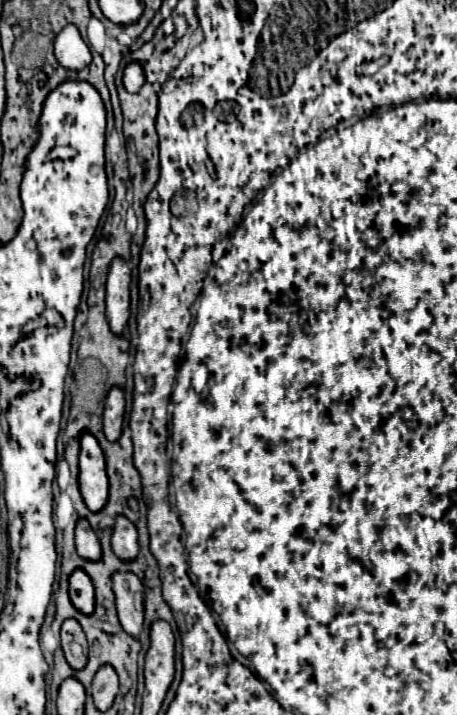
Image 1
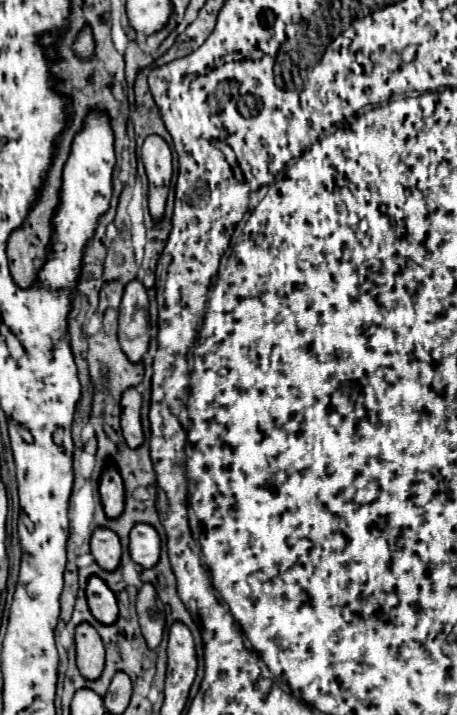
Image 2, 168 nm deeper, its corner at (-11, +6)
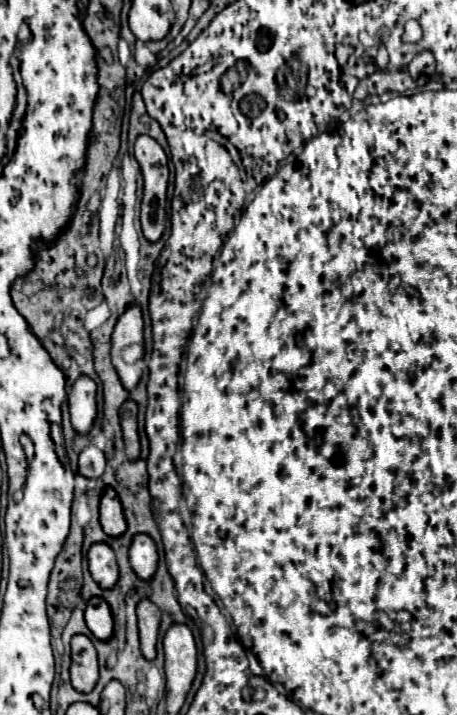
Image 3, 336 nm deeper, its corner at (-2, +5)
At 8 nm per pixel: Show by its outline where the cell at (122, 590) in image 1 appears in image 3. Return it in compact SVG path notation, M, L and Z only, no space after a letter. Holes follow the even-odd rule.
M141 600L137 606L139 616L139 634L141 634L141 650L147 660L155 660L155 646L159 638L159 622L161 612L151 600Z

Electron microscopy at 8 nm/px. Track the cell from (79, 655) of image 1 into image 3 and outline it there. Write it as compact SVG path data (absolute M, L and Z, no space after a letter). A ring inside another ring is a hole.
M83 634L73 636L71 658L73 658L73 662L71 662L71 686L77 692L89 694L99 680L97 650L95 650L93 642Z

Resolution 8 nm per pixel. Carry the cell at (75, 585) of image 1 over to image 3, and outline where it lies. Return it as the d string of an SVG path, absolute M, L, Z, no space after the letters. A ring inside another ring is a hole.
M91 598L87 602L85 622L87 622L87 628L93 632L95 638L99 638L103 642L111 638L111 634L113 634L113 614L111 614L111 608L107 606L105 600Z

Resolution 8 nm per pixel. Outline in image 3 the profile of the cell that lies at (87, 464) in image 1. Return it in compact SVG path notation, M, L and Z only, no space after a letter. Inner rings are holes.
M107 488L101 498L101 526L105 534L111 538L117 538L119 534L123 534L123 530L127 530L127 522L123 518L123 506L119 502L119 496L111 488Z

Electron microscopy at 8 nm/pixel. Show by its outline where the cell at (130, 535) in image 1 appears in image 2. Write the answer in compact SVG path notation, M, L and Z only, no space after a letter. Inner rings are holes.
M136 523L130 531L130 557L134 563L150 569L160 557L160 537L148 523Z

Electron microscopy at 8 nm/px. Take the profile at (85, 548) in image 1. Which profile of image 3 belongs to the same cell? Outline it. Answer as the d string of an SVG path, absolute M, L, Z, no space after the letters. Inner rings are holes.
M103 542L93 544L87 560L89 560L89 572L101 588L107 590L107 588L115 586L115 582L119 580L119 566L115 560L115 552L107 544L103 544Z

